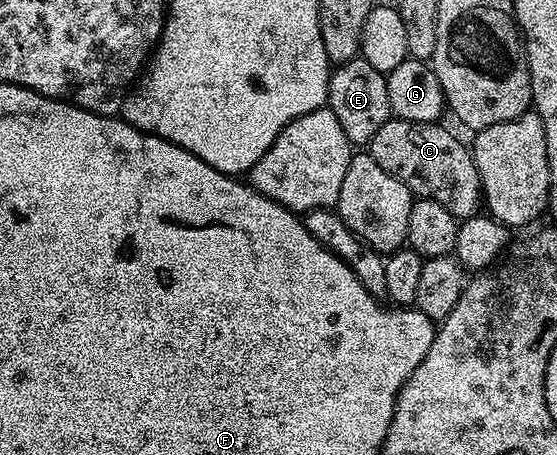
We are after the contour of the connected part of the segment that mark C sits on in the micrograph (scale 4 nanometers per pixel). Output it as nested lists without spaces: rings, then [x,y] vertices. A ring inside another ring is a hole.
[[[391,117],[368,143],[368,152],[380,167],[400,179],[417,198],[430,197],[459,219],[475,216],[483,208],[482,184],[473,152],[441,124],[418,124]]]

